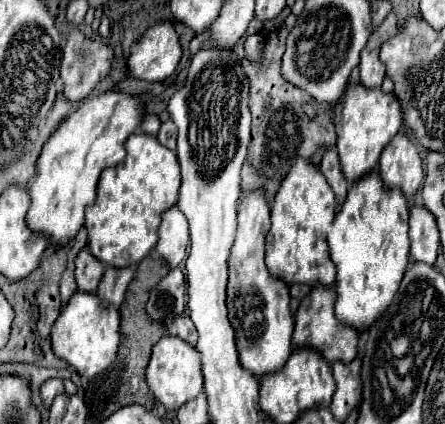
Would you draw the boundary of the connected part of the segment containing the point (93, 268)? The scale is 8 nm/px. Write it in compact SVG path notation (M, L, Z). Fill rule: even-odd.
M85 246L75 258L75 278L77 278L79 290L95 292L97 284L101 282L103 272L105 272L105 266Z

